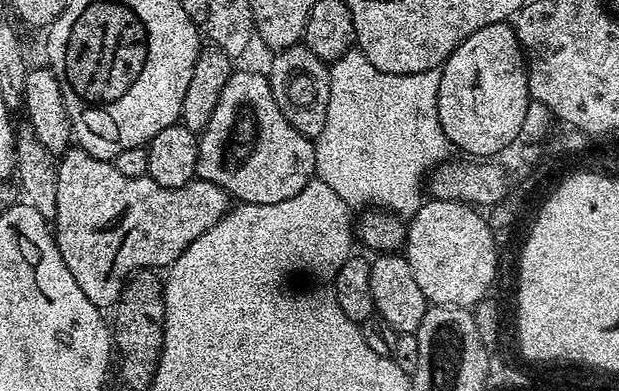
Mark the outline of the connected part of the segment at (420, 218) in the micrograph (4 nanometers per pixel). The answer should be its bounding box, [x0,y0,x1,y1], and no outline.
[404,198,500,308]

